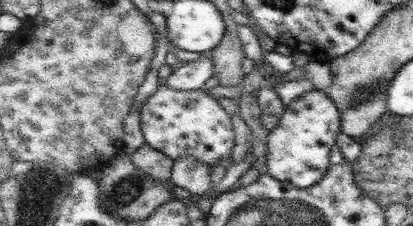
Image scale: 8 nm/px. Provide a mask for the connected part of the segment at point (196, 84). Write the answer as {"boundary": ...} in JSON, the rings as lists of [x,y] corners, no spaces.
{"boundary":[[[201,55],[197,60],[179,63],[171,75],[163,81],[177,90],[201,89],[207,79],[213,76],[215,64],[211,55]]]}

